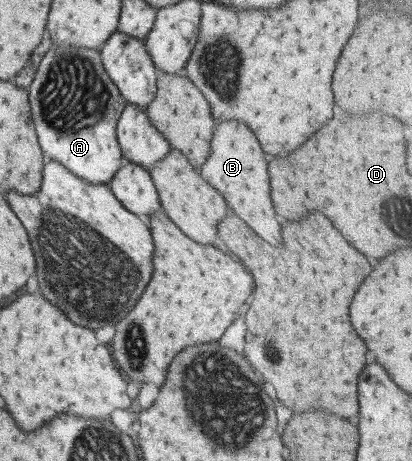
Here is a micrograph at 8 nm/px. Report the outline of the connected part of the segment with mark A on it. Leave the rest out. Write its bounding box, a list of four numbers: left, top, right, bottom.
[29,45,127,185]

